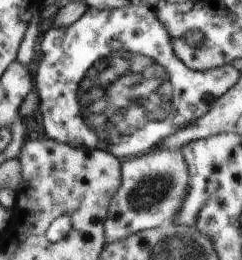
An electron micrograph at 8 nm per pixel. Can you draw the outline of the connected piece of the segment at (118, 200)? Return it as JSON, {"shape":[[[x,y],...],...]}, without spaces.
{"shape":[[[154,149],[122,163],[121,184],[110,202],[109,212],[104,220],[105,243],[114,243],[138,231],[174,221],[184,197],[188,195],[188,179],[190,175],[182,149]]]}

